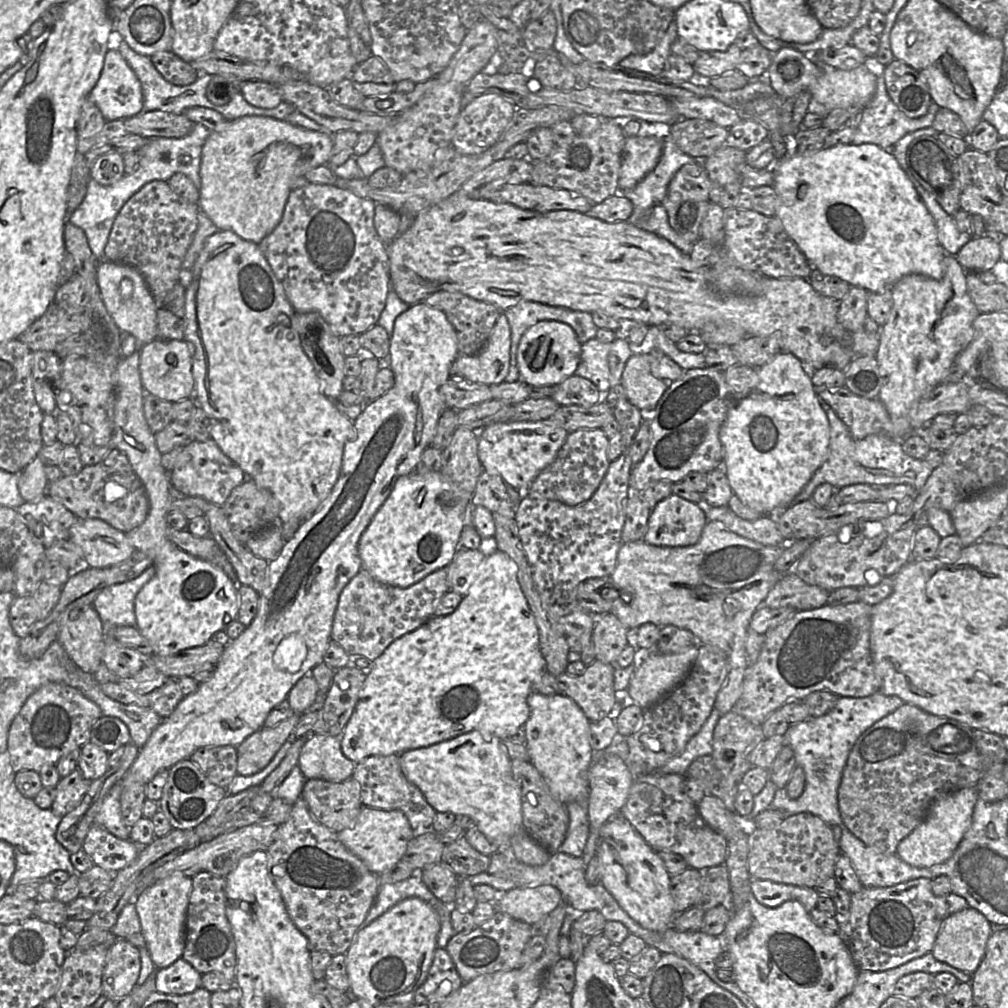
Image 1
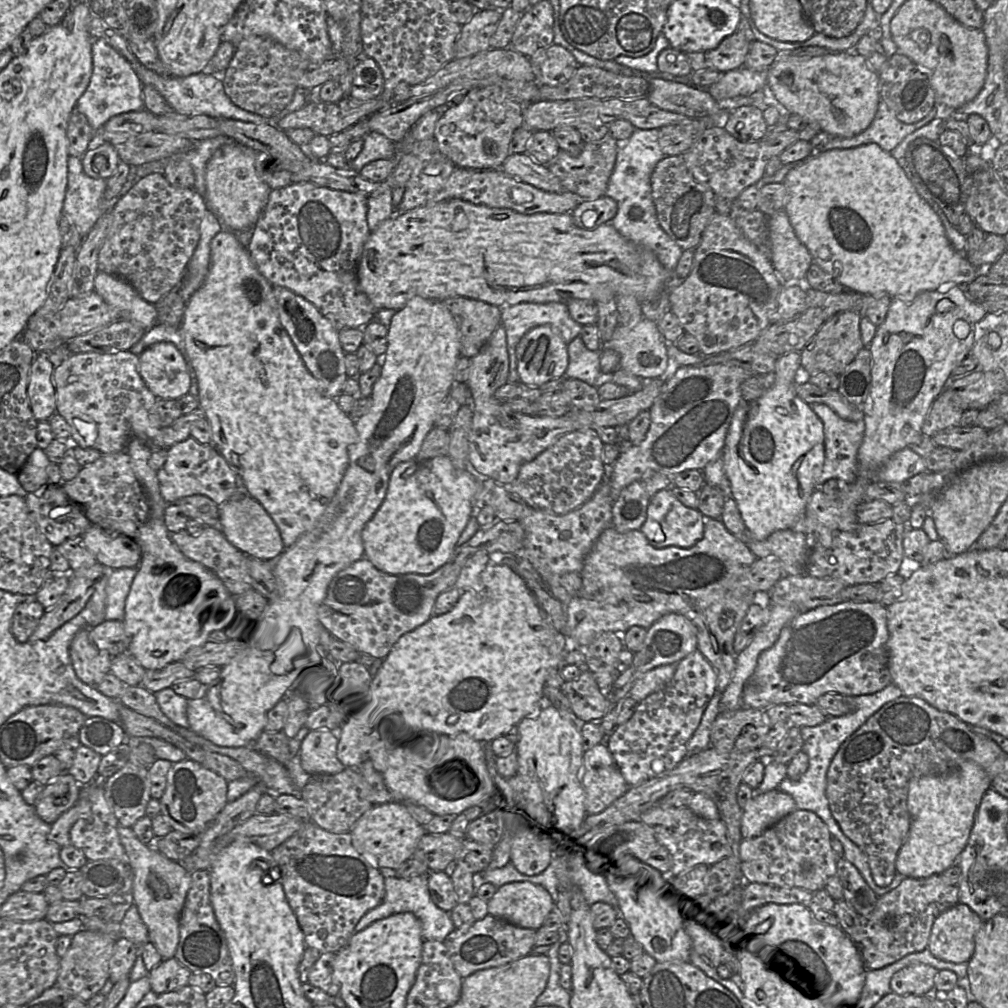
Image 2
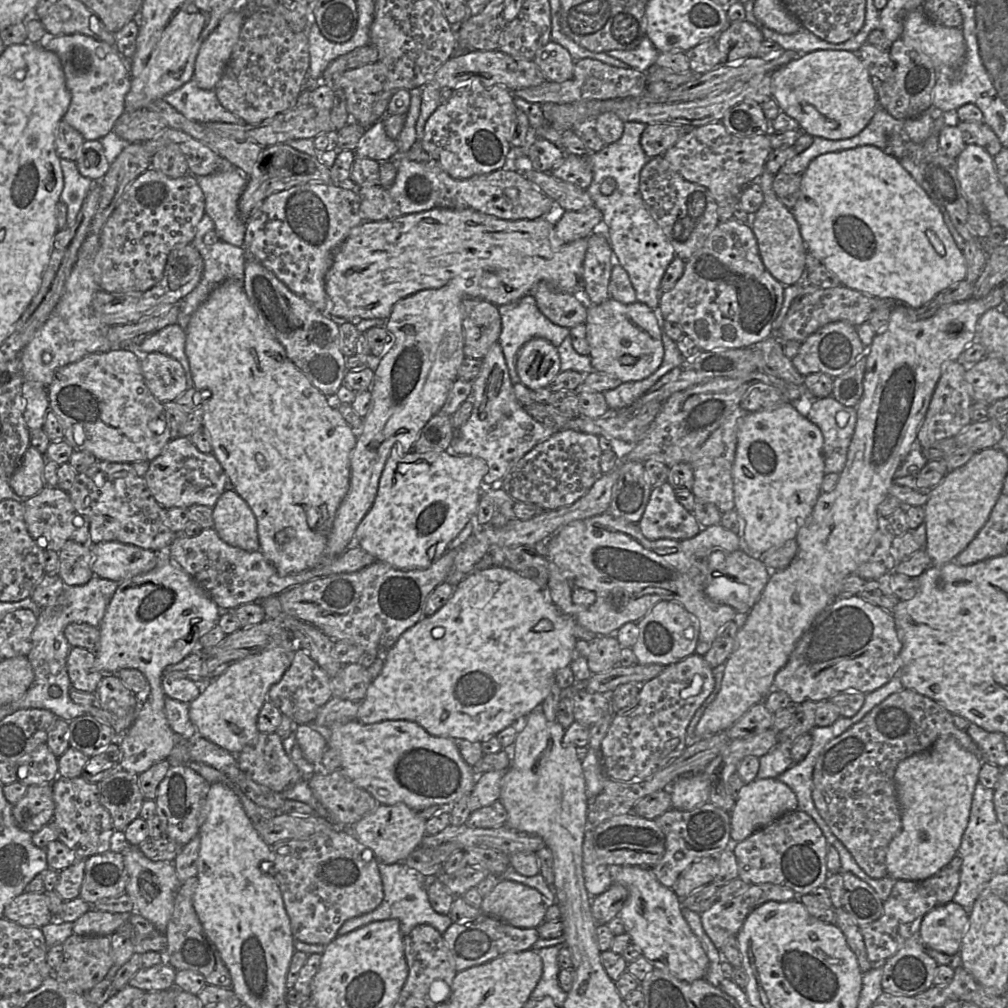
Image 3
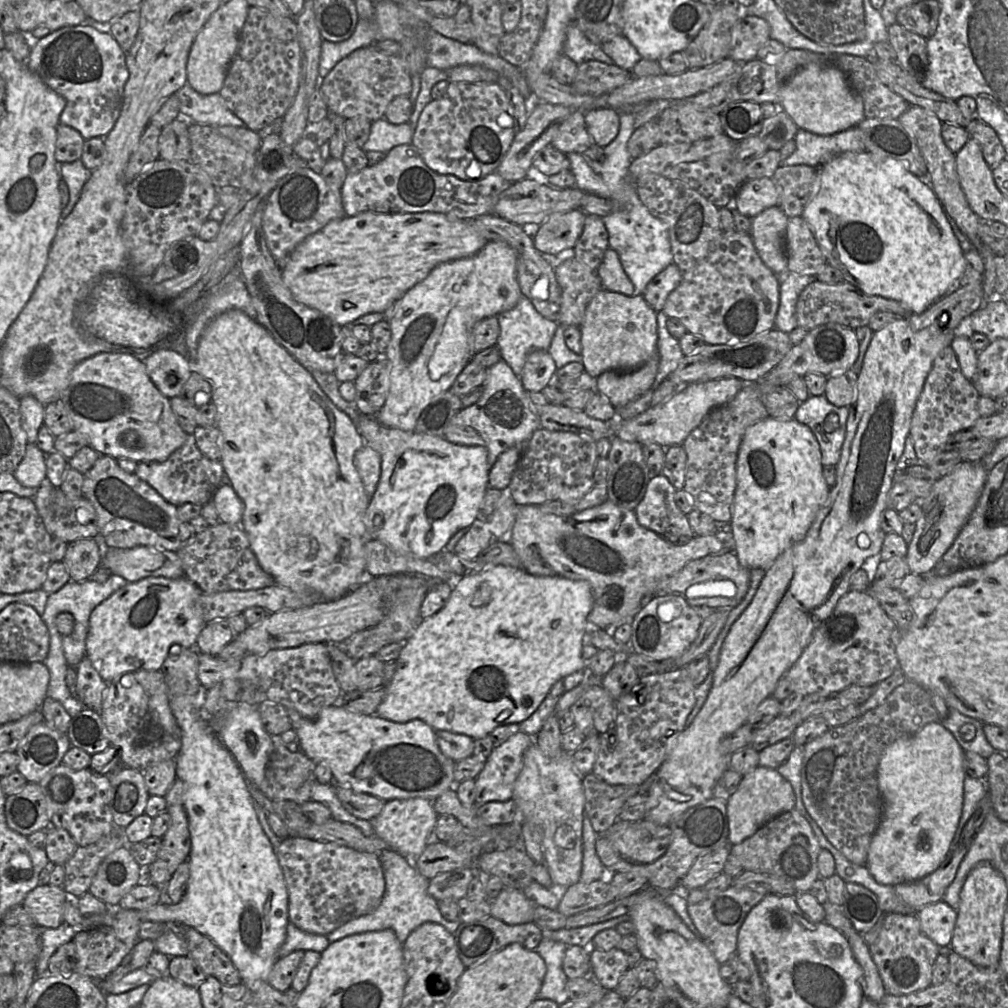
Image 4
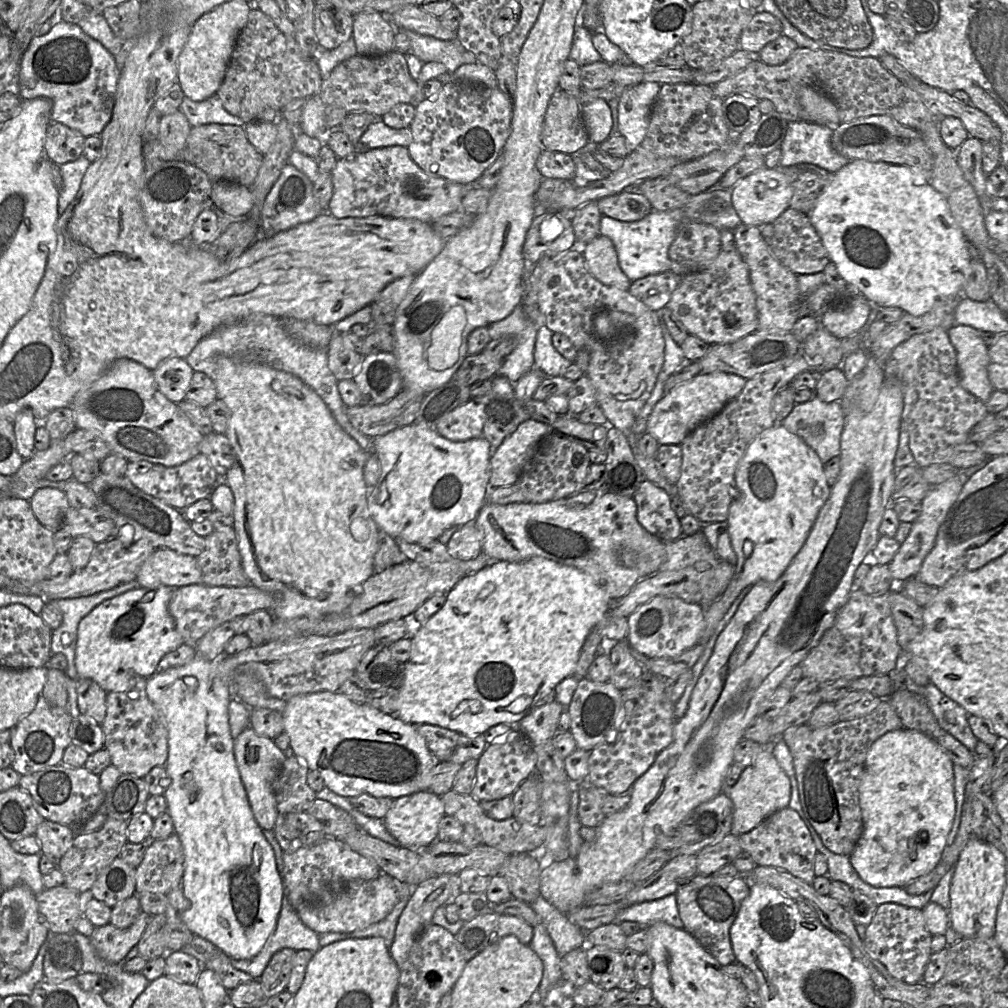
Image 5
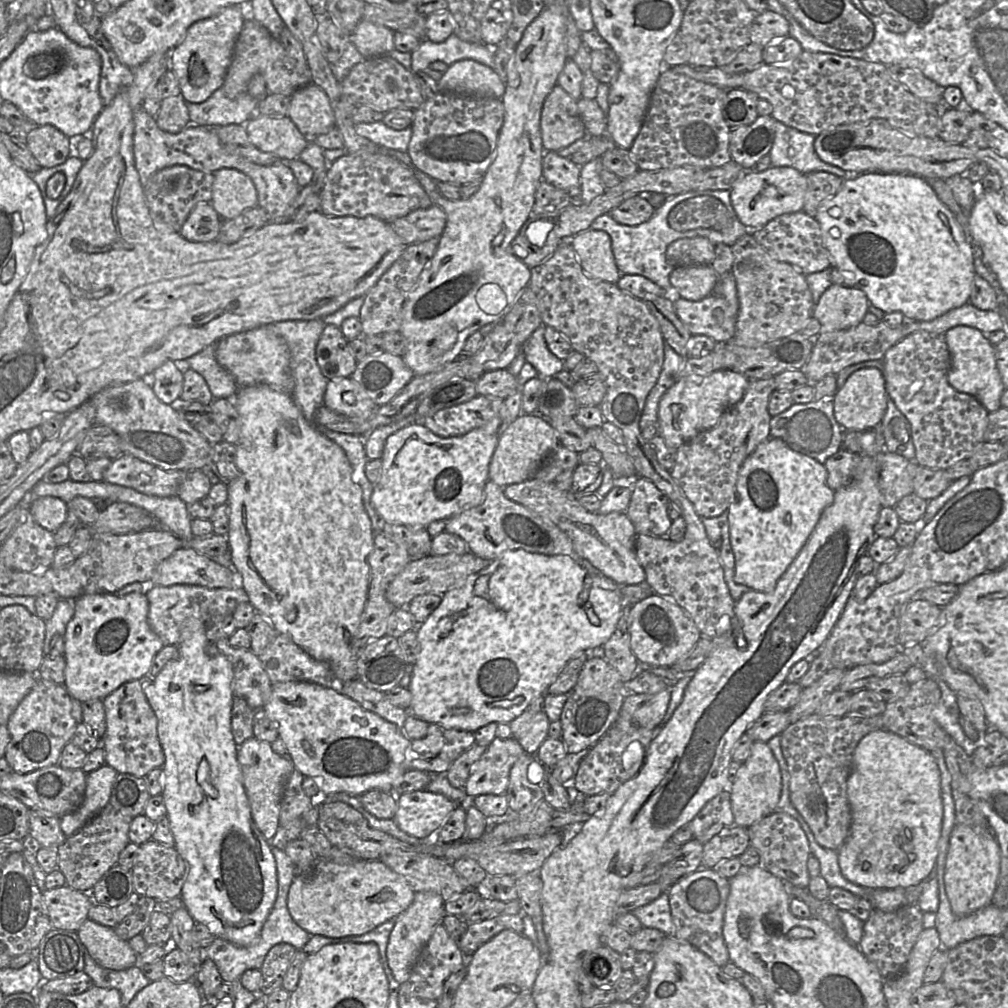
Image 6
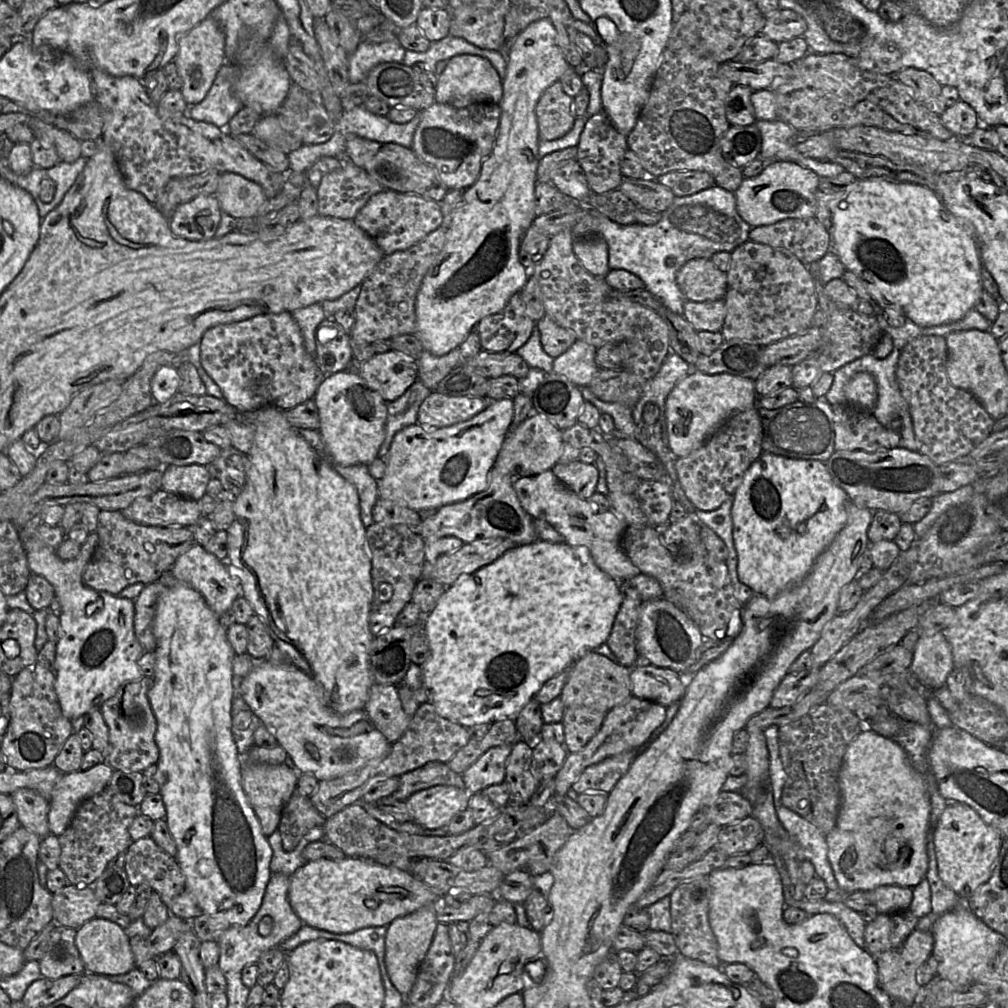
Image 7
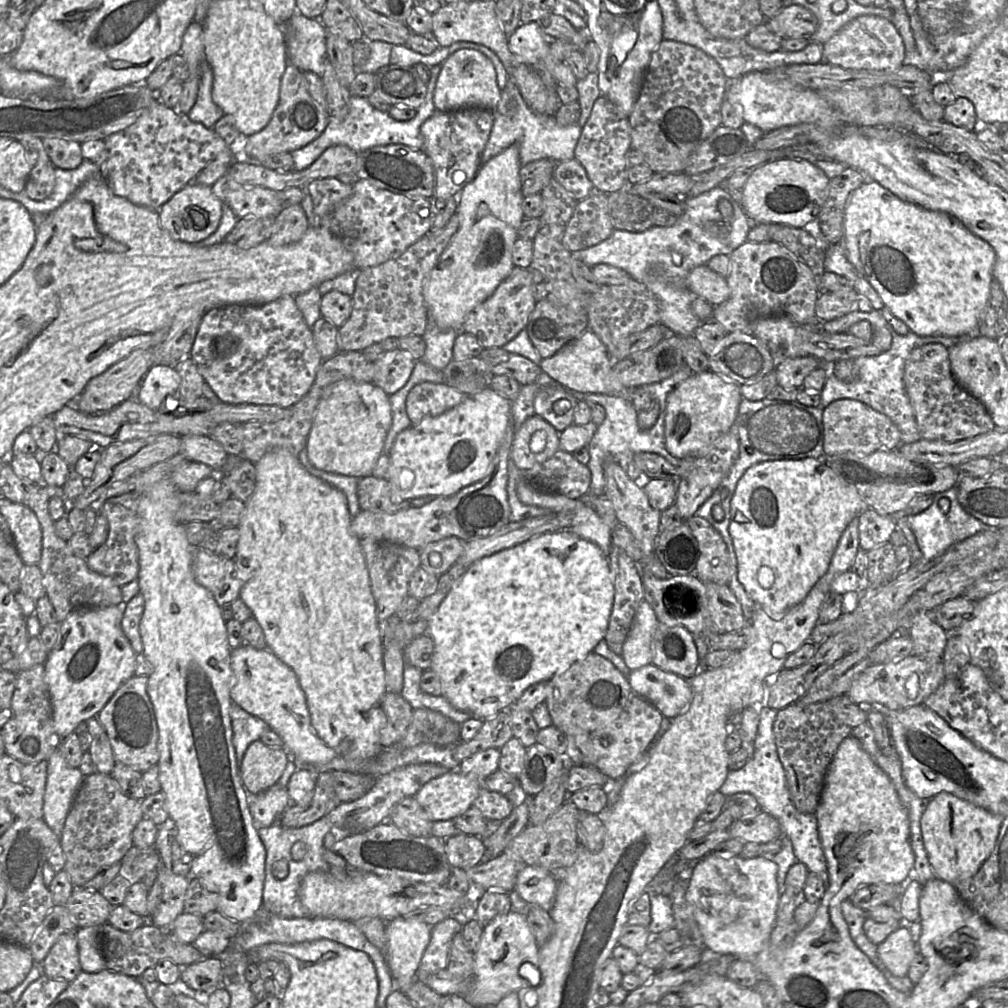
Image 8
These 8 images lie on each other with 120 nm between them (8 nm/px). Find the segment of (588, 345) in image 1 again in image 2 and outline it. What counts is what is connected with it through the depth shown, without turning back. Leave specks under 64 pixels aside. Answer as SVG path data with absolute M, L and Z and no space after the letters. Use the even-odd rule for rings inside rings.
M580 336L568 344L568 367L564 377L578 379L598 388L612 380L612 373L619 368L620 356L602 345L600 351L589 350Z

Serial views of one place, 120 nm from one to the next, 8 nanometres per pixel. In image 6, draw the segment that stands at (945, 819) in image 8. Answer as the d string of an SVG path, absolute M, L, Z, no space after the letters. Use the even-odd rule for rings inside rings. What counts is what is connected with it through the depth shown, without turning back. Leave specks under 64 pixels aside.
M956 824L951 832L946 857L944 883L953 913L966 917L992 903L1000 874L1001 855L991 829Z

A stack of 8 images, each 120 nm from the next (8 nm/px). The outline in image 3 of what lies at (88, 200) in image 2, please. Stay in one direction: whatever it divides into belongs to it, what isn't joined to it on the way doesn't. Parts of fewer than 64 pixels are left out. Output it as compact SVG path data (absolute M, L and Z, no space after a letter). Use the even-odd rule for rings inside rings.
M60 159L60 164L64 177L60 201L68 206L67 224L71 226L76 222L76 217L94 185L94 180L79 172L76 161Z

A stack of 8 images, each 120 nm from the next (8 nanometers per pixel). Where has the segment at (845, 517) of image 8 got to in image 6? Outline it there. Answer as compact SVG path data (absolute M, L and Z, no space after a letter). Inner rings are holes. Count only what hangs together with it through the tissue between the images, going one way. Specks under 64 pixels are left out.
M770 437L768 440L760 444L757 449L747 457L739 471L738 480L735 487L734 500L728 510L730 539L732 549L735 555L736 564L735 581L738 584L745 585L752 590L760 591L763 593L772 592L776 587L778 580L786 572L788 567L797 557L797 555L809 539L810 535L818 524L825 508L827 508L833 503L834 497L835 490L830 488L830 486L828 485L827 469L825 467L825 464L821 464L814 458L792 450L783 440L779 438Z

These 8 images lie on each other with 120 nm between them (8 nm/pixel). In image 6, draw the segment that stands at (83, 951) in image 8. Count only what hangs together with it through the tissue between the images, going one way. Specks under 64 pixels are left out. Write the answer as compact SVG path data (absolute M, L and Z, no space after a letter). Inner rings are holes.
M87 919L77 933L87 952L100 966L118 971L135 966L137 954L113 928Z

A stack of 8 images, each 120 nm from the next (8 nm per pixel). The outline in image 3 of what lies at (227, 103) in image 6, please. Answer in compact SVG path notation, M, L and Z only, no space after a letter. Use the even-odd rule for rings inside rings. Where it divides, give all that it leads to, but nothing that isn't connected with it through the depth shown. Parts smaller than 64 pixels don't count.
M194 79L167 94L164 99L188 119L197 122L249 124L220 103L215 89L201 88Z

